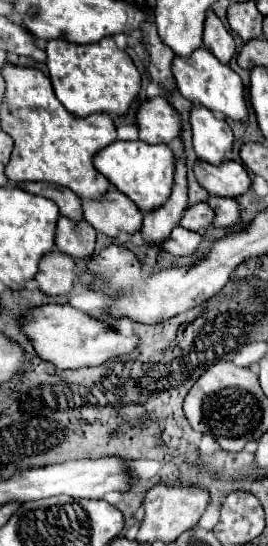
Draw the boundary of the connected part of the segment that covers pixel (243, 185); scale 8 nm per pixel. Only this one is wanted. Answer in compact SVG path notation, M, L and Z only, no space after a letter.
M197 161L195 177L199 185L207 189L209 195L217 195L217 197L235 199L251 189L251 179L247 169L235 161L225 161L219 167L209 165L205 161Z

